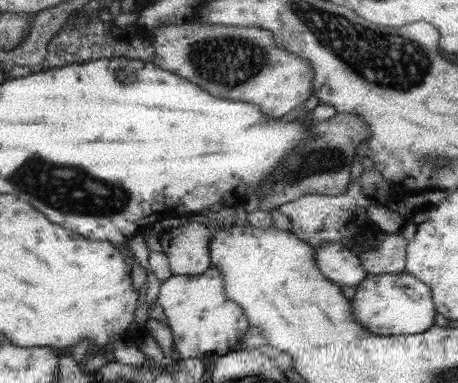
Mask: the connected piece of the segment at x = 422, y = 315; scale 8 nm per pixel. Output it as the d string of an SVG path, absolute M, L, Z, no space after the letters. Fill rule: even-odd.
M405 272L399 274L369 274L355 285L351 302L354 321L371 334L379 336L399 336L421 334L433 325L435 305L430 288L418 278Z

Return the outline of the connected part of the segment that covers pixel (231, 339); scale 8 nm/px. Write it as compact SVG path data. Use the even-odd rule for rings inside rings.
M213 265L195 276L171 275L161 282L156 300L170 328L172 348L180 359L217 359L235 350L240 336L250 326L243 310L226 297L223 277Z

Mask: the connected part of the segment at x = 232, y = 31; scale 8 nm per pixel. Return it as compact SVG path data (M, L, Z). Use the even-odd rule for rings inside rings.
M183 24L154 26L151 32L154 57L151 62L160 69L179 74L189 82L195 82L199 88L215 94L217 98L231 98L241 102L255 102L263 114L269 118L279 118L293 110L298 104L304 103L312 96L312 66L285 50L279 50L273 44L273 38L267 30L261 28L237 28L237 26L209 26L209 24Z

